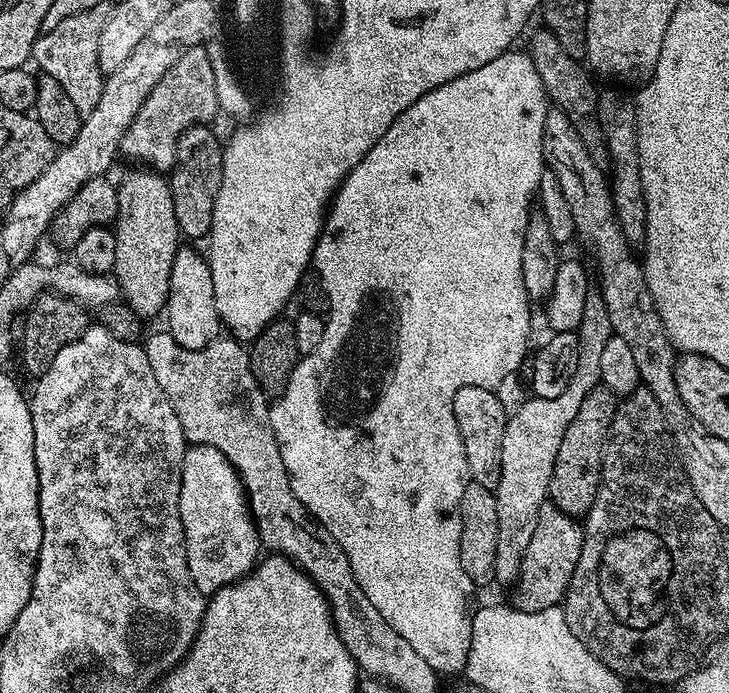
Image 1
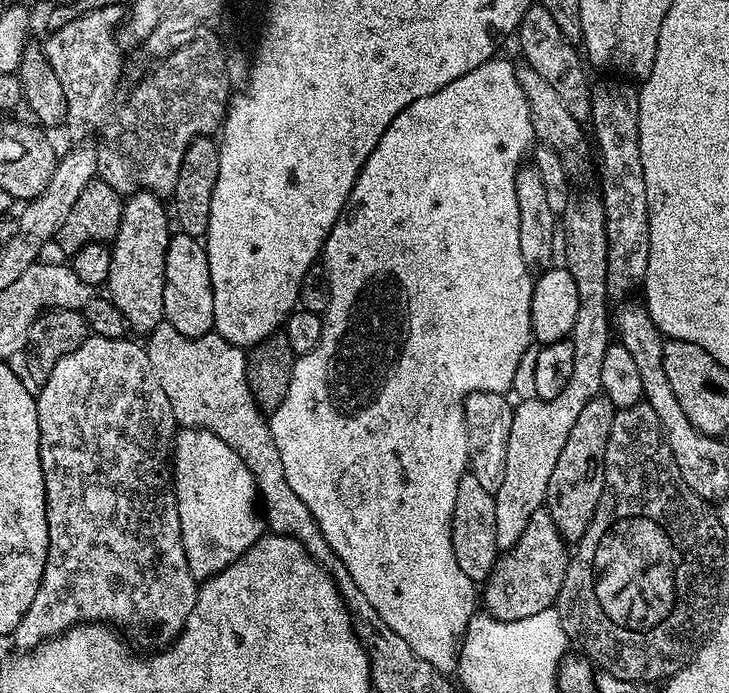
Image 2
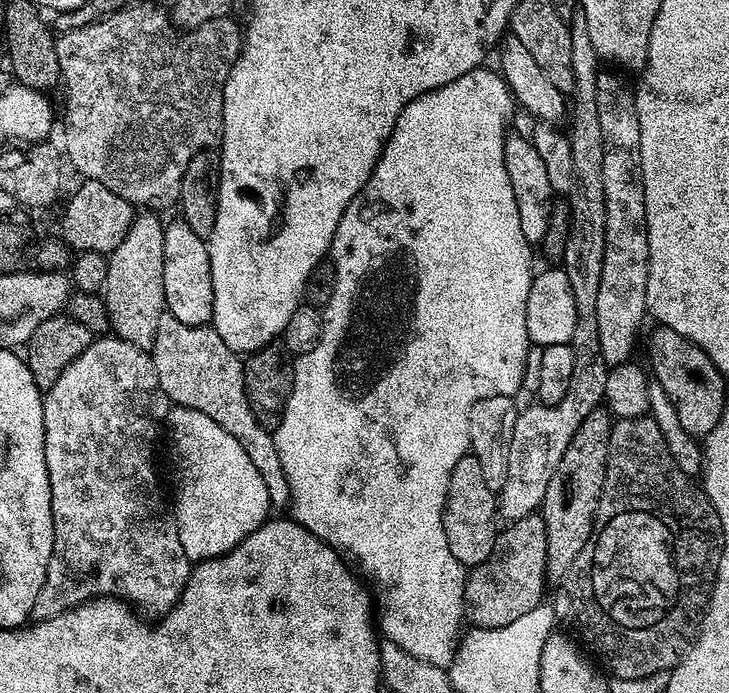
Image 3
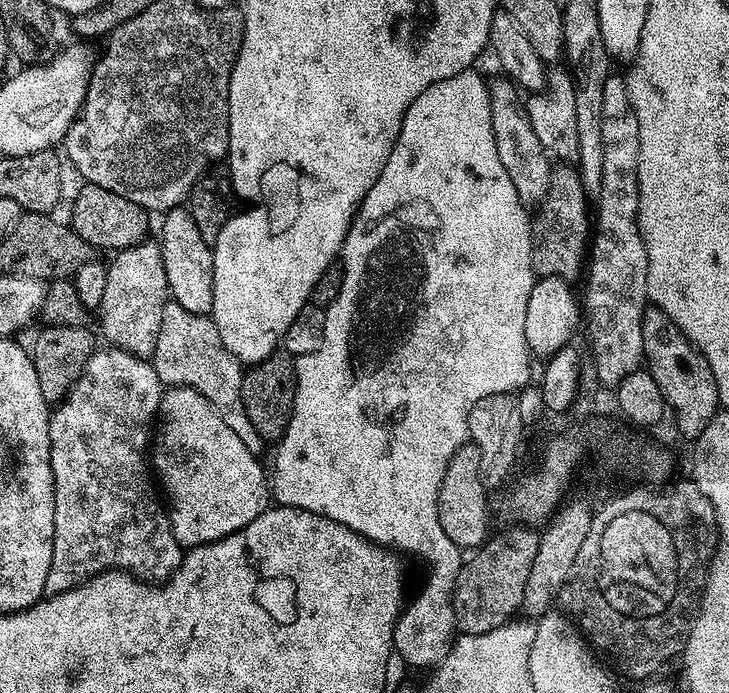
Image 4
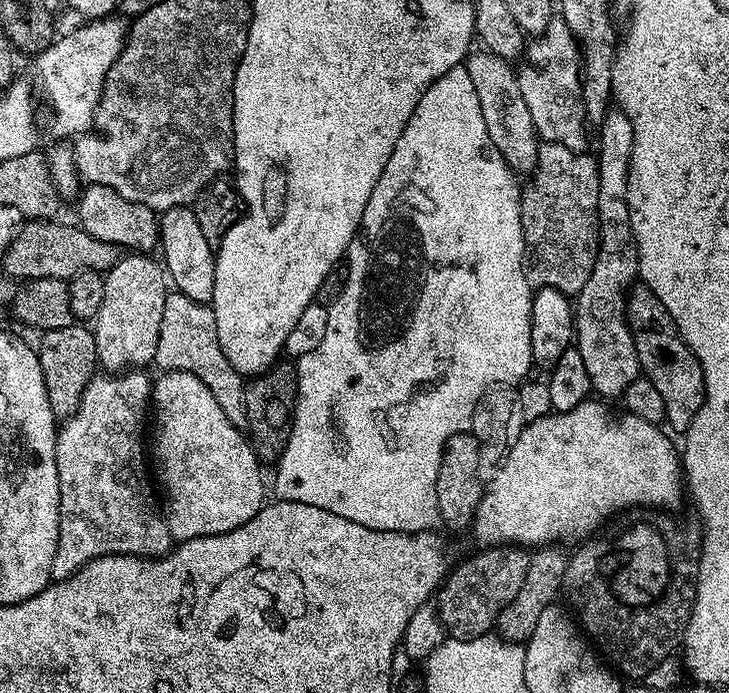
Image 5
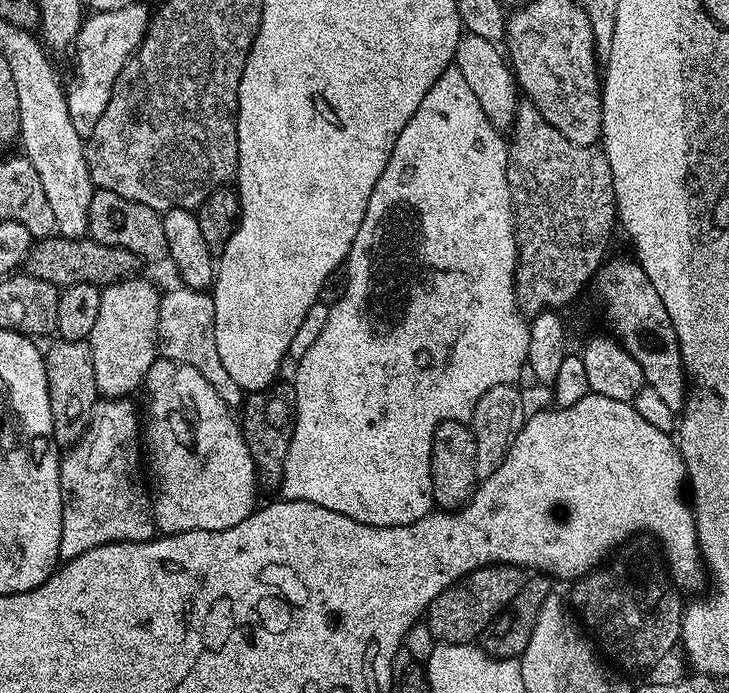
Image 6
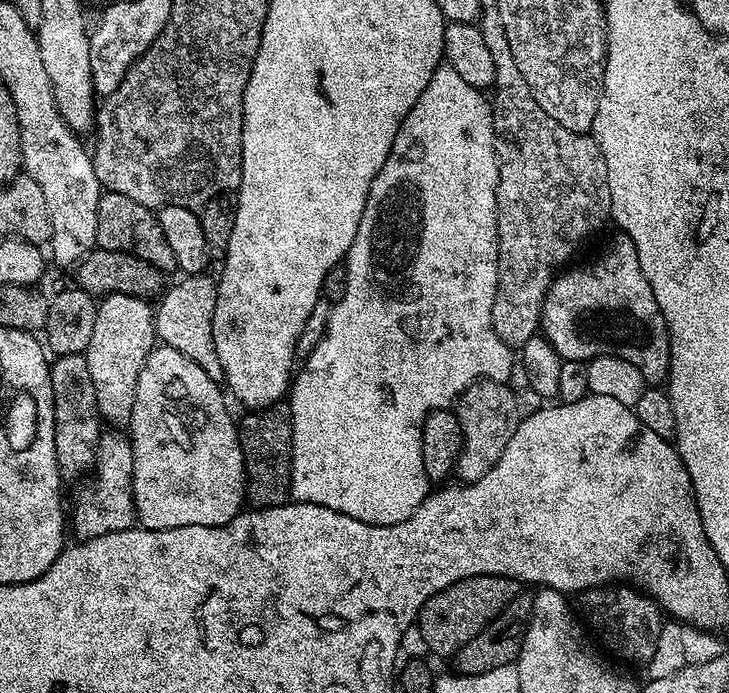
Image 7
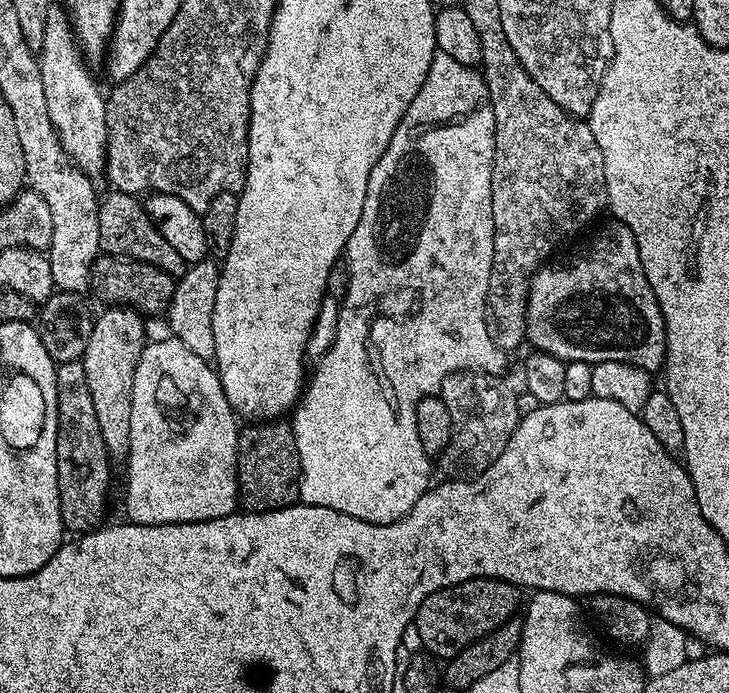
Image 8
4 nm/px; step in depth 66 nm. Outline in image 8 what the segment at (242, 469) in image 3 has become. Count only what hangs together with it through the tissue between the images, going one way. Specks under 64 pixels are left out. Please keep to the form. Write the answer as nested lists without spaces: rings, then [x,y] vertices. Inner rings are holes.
[[[174,338],[156,340],[145,343],[142,354],[138,358],[138,366],[134,370],[134,390],[130,406],[130,450],[126,457],[128,463],[128,493],[124,496],[124,504],[128,507],[127,519],[134,524],[189,524],[229,516],[237,511],[238,497],[236,495],[236,438],[238,435],[238,417],[232,411],[230,402],[222,390],[220,373],[209,361],[198,358],[194,350],[182,346]]]

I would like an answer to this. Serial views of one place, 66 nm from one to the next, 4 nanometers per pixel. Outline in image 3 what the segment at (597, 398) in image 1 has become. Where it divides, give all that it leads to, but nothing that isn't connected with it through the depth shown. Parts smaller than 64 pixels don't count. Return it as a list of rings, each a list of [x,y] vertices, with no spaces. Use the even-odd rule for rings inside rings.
[[[607,407],[590,410],[590,414],[582,418],[582,426],[578,426],[574,438],[570,438],[570,446],[566,446],[566,454],[562,454],[562,462],[558,462],[558,470],[554,470],[554,478],[550,478],[550,486],[546,486],[542,515],[548,543],[546,570],[549,585],[559,585],[564,579],[574,558],[582,554],[582,546],[586,546],[592,533],[598,502],[604,489],[608,443],[613,423],[614,417]]]

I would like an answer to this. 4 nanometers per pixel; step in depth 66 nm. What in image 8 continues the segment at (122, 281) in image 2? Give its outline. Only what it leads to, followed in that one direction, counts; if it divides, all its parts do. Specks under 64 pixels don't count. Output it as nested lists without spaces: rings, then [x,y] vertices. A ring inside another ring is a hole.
[[[108,306],[104,313],[92,322],[90,342],[86,342],[84,359],[86,383],[90,386],[90,398],[94,401],[94,415],[98,417],[98,430],[102,430],[102,442],[106,442],[109,457],[127,457],[130,450],[130,406],[134,390],[134,370],[146,343],[145,317],[129,308]]]

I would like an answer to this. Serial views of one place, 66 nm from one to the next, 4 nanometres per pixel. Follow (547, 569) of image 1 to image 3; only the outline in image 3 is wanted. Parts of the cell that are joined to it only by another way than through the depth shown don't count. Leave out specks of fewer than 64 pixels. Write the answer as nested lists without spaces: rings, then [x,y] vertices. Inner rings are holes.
[[[533,514],[526,518],[518,518],[507,525],[508,529],[501,531],[496,537],[496,548],[477,568],[467,573],[464,582],[464,611],[469,621],[478,628],[497,628],[510,626],[510,622],[522,618],[522,614],[530,614],[545,599],[544,588],[548,579],[546,570],[546,526],[544,517]]]

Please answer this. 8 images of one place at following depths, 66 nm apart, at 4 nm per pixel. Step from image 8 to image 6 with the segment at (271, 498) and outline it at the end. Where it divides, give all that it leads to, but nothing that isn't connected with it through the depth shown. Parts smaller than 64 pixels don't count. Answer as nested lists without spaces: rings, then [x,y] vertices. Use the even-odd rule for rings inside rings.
[[[273,383],[270,390],[251,393],[242,405],[242,413],[238,423],[240,433],[244,436],[246,446],[250,450],[250,458],[254,462],[256,478],[261,489],[279,489],[284,482],[284,467],[288,457],[288,447],[292,441],[292,425],[294,423],[294,388],[291,383]]]

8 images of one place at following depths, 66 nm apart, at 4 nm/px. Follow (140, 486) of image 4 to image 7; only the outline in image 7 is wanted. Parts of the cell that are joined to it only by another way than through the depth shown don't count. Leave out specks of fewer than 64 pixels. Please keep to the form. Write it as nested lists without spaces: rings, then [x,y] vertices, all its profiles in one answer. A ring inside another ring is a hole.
[[[104,430],[96,446],[96,466],[89,484],[76,492],[76,513],[71,513],[70,528],[77,532],[80,540],[89,540],[102,534],[126,530],[137,523],[136,507],[132,501],[132,475],[134,454],[132,441],[120,430]]]

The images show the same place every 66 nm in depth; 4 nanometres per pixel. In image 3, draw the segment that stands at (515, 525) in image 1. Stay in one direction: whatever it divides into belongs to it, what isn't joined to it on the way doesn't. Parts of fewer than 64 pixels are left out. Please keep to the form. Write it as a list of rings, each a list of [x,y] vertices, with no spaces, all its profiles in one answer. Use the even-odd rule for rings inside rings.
[[[583,14],[571,17],[572,49],[570,64],[574,66],[575,86],[570,102],[570,120],[572,125],[566,128],[570,142],[570,158],[574,158],[574,183],[570,193],[570,227],[568,238],[564,241],[562,267],[566,278],[570,278],[570,286],[574,289],[574,306],[578,310],[578,319],[574,321],[574,338],[571,346],[574,350],[574,375],[570,378],[570,390],[566,390],[566,398],[557,404],[532,402],[529,408],[521,407],[516,413],[514,434],[510,438],[510,462],[506,466],[506,482],[498,493],[498,512],[505,521],[533,515],[543,505],[546,486],[550,486],[550,478],[554,478],[554,470],[558,470],[558,462],[562,462],[562,454],[566,454],[566,446],[570,446],[570,438],[582,426],[582,418],[590,414],[590,410],[604,404],[604,391],[609,365],[602,358],[602,342],[598,342],[598,285],[602,282],[602,258],[606,248],[606,190],[602,190],[602,125],[598,119],[598,102],[595,86],[598,74],[602,70],[600,55],[594,50],[594,42],[590,42],[590,30],[586,30],[586,18]]]

